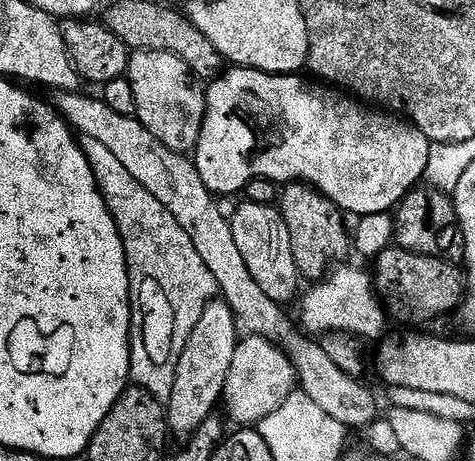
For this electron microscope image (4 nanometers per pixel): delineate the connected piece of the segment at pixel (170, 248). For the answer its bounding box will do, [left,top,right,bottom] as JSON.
[81,137,219,401]

